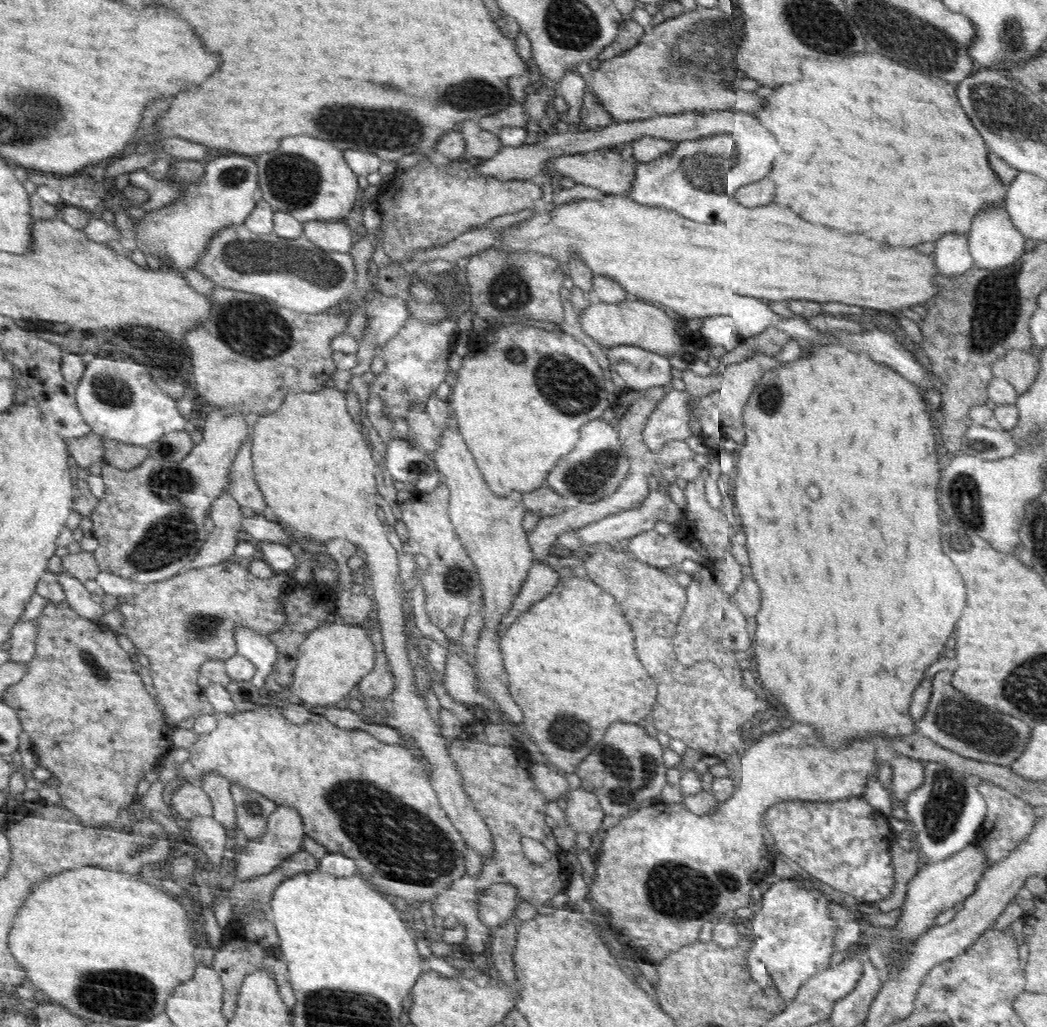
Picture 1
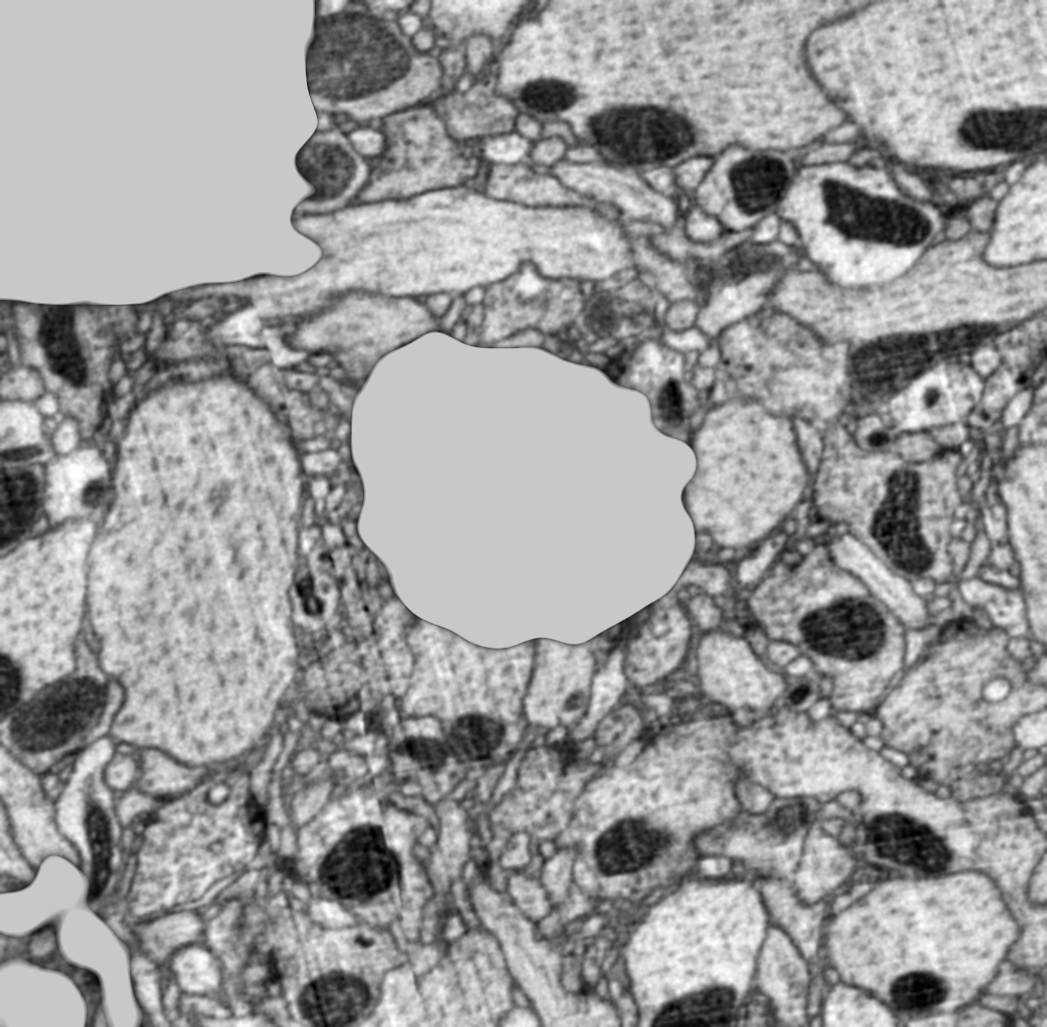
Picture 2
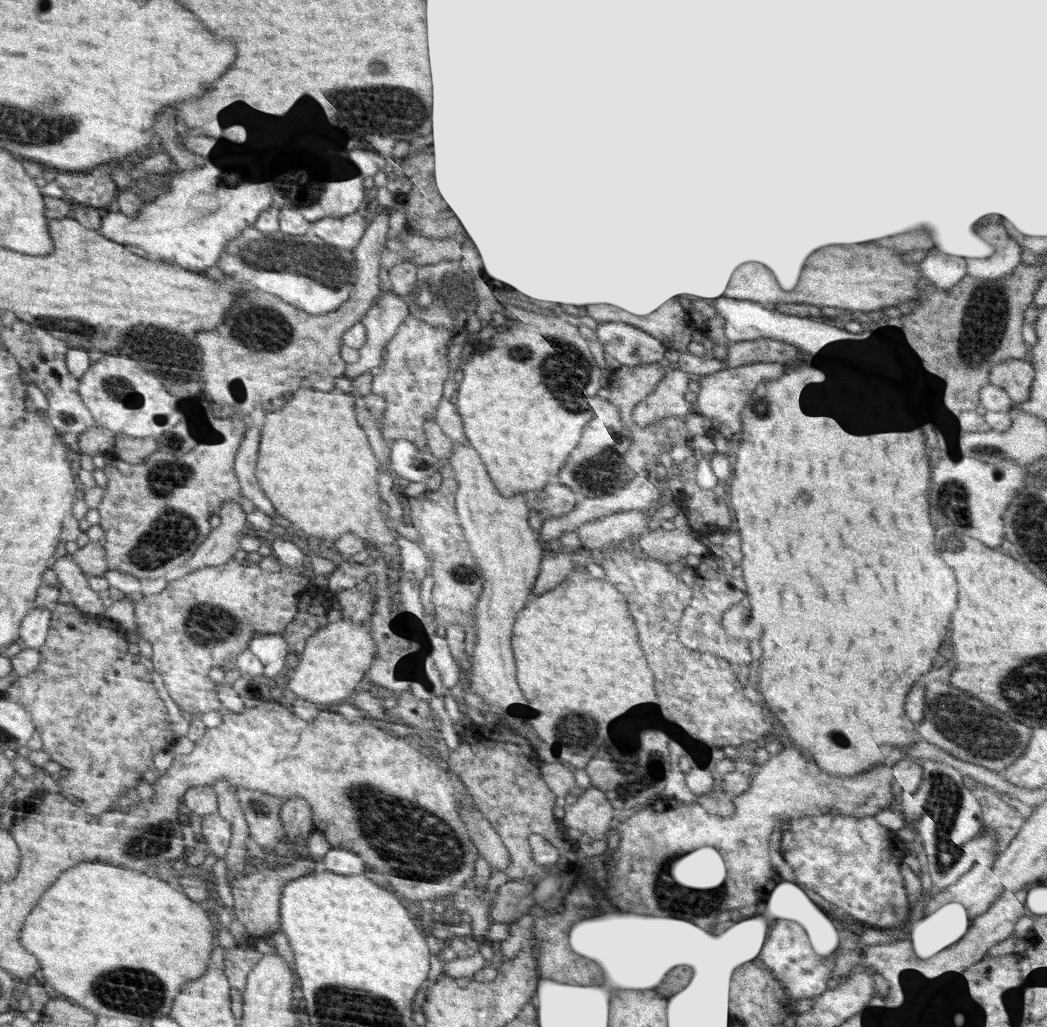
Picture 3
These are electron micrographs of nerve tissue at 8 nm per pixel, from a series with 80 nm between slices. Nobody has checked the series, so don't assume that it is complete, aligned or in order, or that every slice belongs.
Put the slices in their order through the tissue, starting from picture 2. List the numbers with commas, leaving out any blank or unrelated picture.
2, 3, 1

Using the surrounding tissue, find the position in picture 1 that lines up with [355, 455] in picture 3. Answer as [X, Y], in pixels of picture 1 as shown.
[348, 459]

